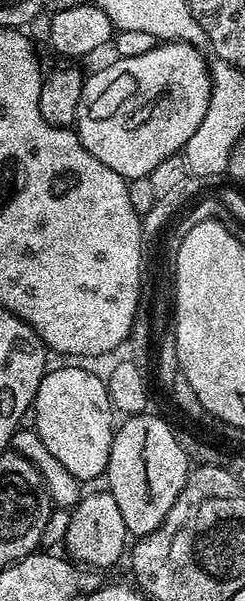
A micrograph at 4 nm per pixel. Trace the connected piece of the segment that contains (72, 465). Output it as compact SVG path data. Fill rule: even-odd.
M73 364L77 366L61 366L58 370L50 369L44 380L39 384L37 395L33 397L31 407L31 422L35 427L39 440L47 444L51 451L51 456L71 472L78 482L88 484L92 478L97 478L106 473L109 468L109 453L113 443L113 432L115 429L115 411L109 403L109 387L106 379L97 374L92 374L89 370L84 370L84 365Z

